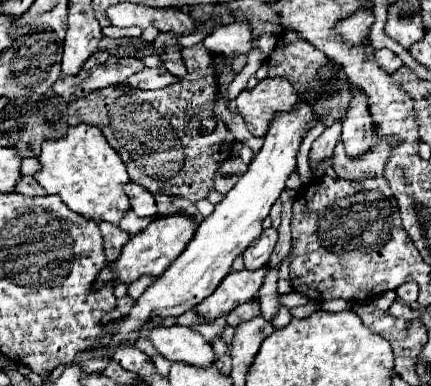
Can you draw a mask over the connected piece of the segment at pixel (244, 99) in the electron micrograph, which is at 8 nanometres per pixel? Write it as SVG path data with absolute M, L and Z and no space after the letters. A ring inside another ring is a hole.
M264 79L252 91L238 95L238 111L254 137L264 137L272 117L280 111L294 109L298 95L286 79Z

